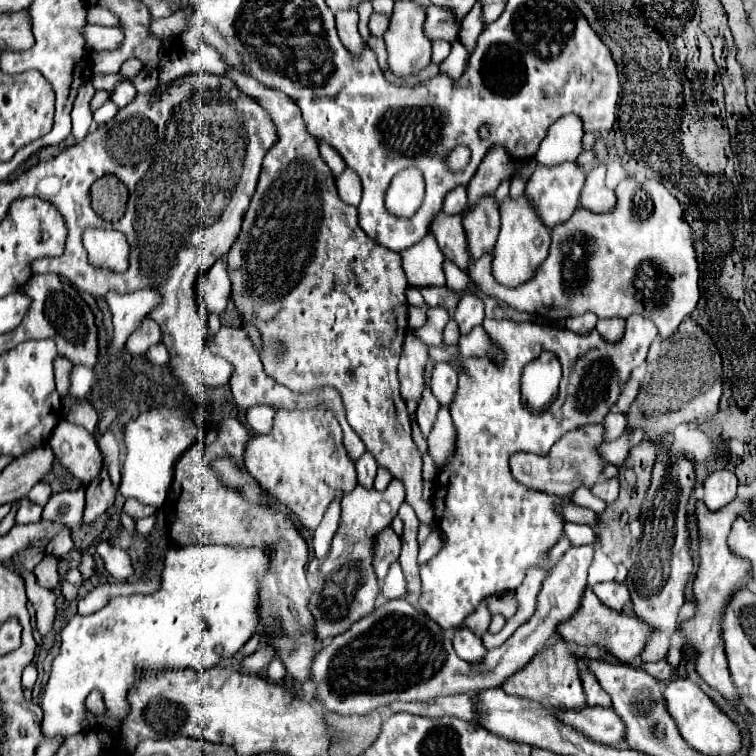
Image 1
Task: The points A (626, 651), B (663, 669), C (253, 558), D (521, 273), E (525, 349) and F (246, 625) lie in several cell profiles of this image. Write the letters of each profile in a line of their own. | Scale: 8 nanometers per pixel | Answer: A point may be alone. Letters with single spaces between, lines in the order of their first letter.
A
B
C F
D
E

